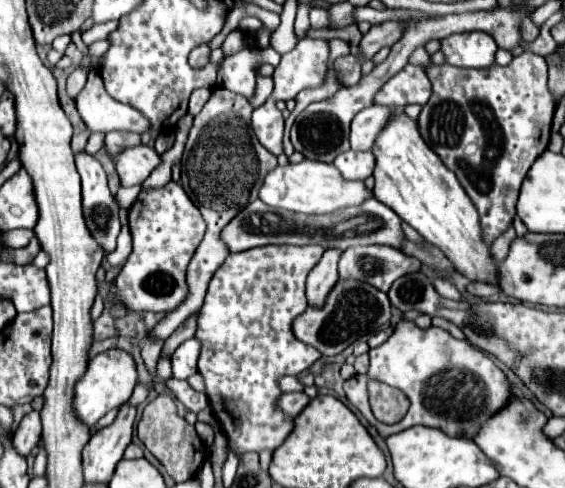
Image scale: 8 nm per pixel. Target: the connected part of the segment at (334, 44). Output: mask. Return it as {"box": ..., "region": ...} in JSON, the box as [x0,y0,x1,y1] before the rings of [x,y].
{"box":[329,39,349,63],"region":[[[331,39],[329,41],[329,63],[333,63],[337,57],[347,55],[349,53],[349,45],[341,39]]]}

